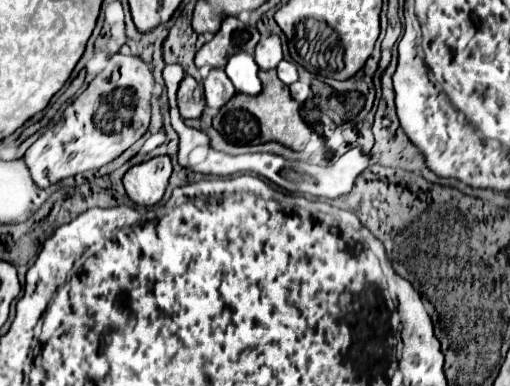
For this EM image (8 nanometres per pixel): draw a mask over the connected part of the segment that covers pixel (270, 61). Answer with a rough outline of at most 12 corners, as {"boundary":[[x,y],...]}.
{"boundary":[[262,38],[254,60],[260,70],[276,68],[282,60],[282,42]]}

